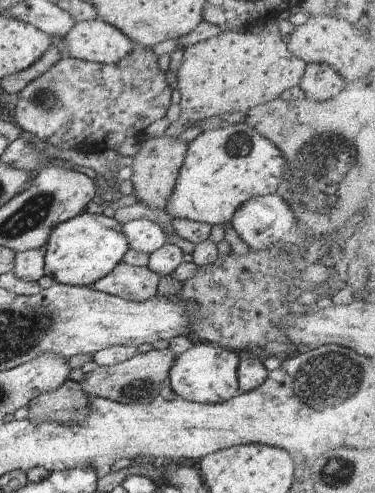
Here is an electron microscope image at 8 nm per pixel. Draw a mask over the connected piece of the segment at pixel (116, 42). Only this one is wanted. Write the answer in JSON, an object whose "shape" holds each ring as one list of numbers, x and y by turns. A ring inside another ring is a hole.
{"shape":[[100,18,77,22,64,35,64,47,70,57,98,64,115,64,132,52,134,44]]}

